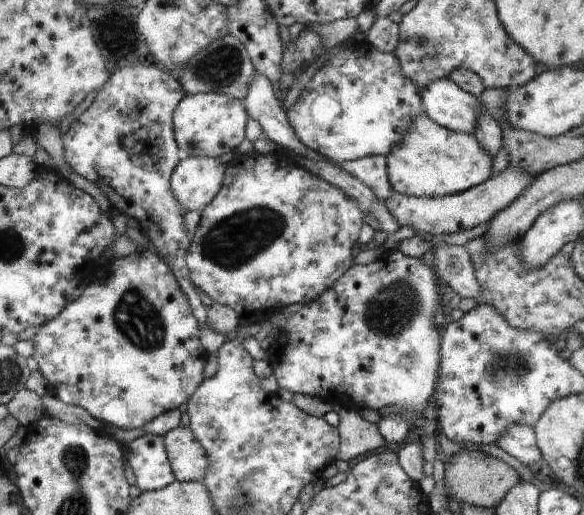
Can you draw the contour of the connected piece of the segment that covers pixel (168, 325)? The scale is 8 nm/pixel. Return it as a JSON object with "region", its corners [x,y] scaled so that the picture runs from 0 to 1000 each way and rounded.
{"region":[[[233,483],[217,499],[192,503],[187,534],[147,553],[134,581],[110,596],[101,616],[67,635],[55,656],[60,674],[55,693],[80,736],[82,757],[104,779],[139,788],[163,814],[204,833],[231,833],[279,808],[286,794],[303,794],[317,779],[310,767],[317,744],[324,744],[327,767],[327,728],[344,728],[348,740],[354,685],[341,662],[342,635],[288,513],[252,483]]]}

